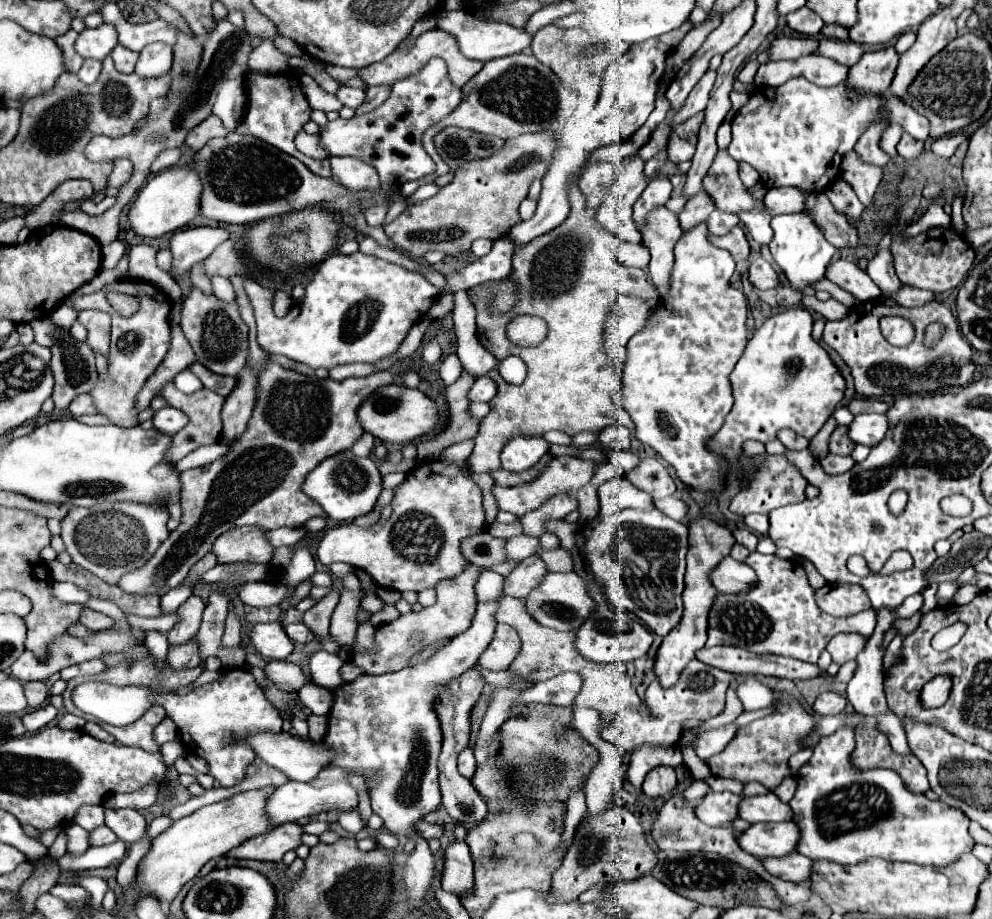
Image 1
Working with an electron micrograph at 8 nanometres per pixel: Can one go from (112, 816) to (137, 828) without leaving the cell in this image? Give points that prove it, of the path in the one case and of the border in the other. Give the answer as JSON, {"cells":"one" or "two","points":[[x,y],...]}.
{"cells":"one","points":[[128,834]]}

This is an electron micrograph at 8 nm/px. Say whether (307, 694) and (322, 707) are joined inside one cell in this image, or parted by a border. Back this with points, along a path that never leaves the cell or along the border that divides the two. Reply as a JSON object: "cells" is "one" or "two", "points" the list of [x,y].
{"cells":"one","points":[[320,707]]}

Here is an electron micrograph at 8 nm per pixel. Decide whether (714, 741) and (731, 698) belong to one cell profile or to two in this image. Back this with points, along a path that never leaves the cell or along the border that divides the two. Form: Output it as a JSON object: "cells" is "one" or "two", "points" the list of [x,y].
{"cells":"two","points":[[691,729],[694,735],[697,737],[697,735],[700,734],[702,731],[719,728],[723,725],[735,722]]}

